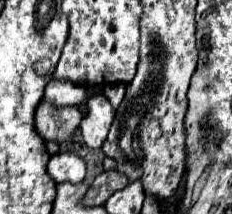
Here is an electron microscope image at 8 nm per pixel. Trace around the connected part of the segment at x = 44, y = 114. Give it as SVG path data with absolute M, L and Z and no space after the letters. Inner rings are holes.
M41 101L35 113L35 125L45 141L69 141L73 131L79 127L81 111L79 107L55 107L49 101Z

